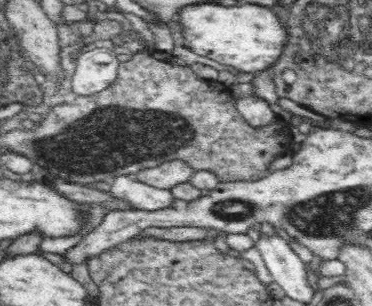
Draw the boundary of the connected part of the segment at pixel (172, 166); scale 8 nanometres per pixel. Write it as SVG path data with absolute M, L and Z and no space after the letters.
M170 161L162 163L158 167L131 174L129 179L143 183L148 187L170 190L172 187L188 182L194 172L196 172L194 169L191 169L191 167L181 161Z

